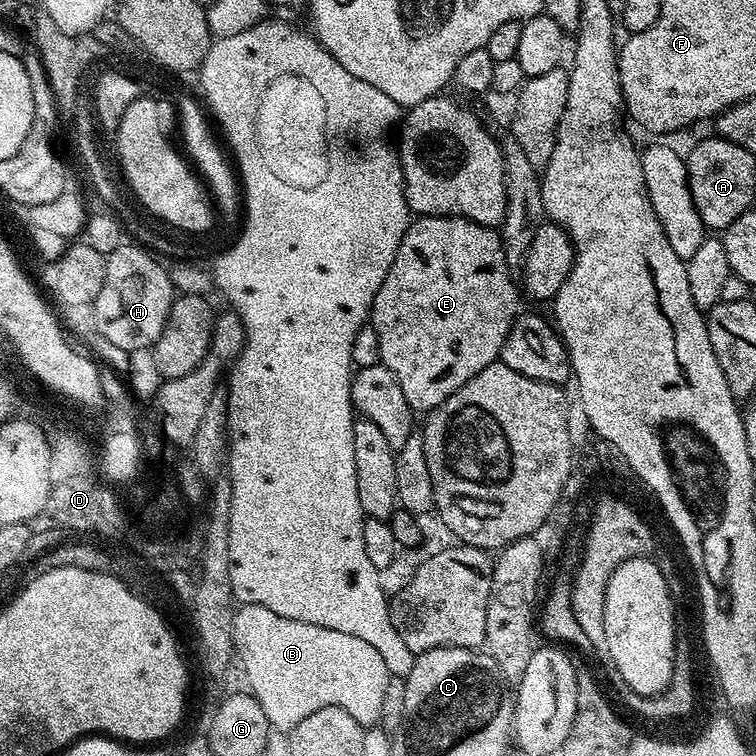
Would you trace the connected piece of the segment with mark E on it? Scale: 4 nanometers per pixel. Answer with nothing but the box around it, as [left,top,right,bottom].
[370,216,520,410]

